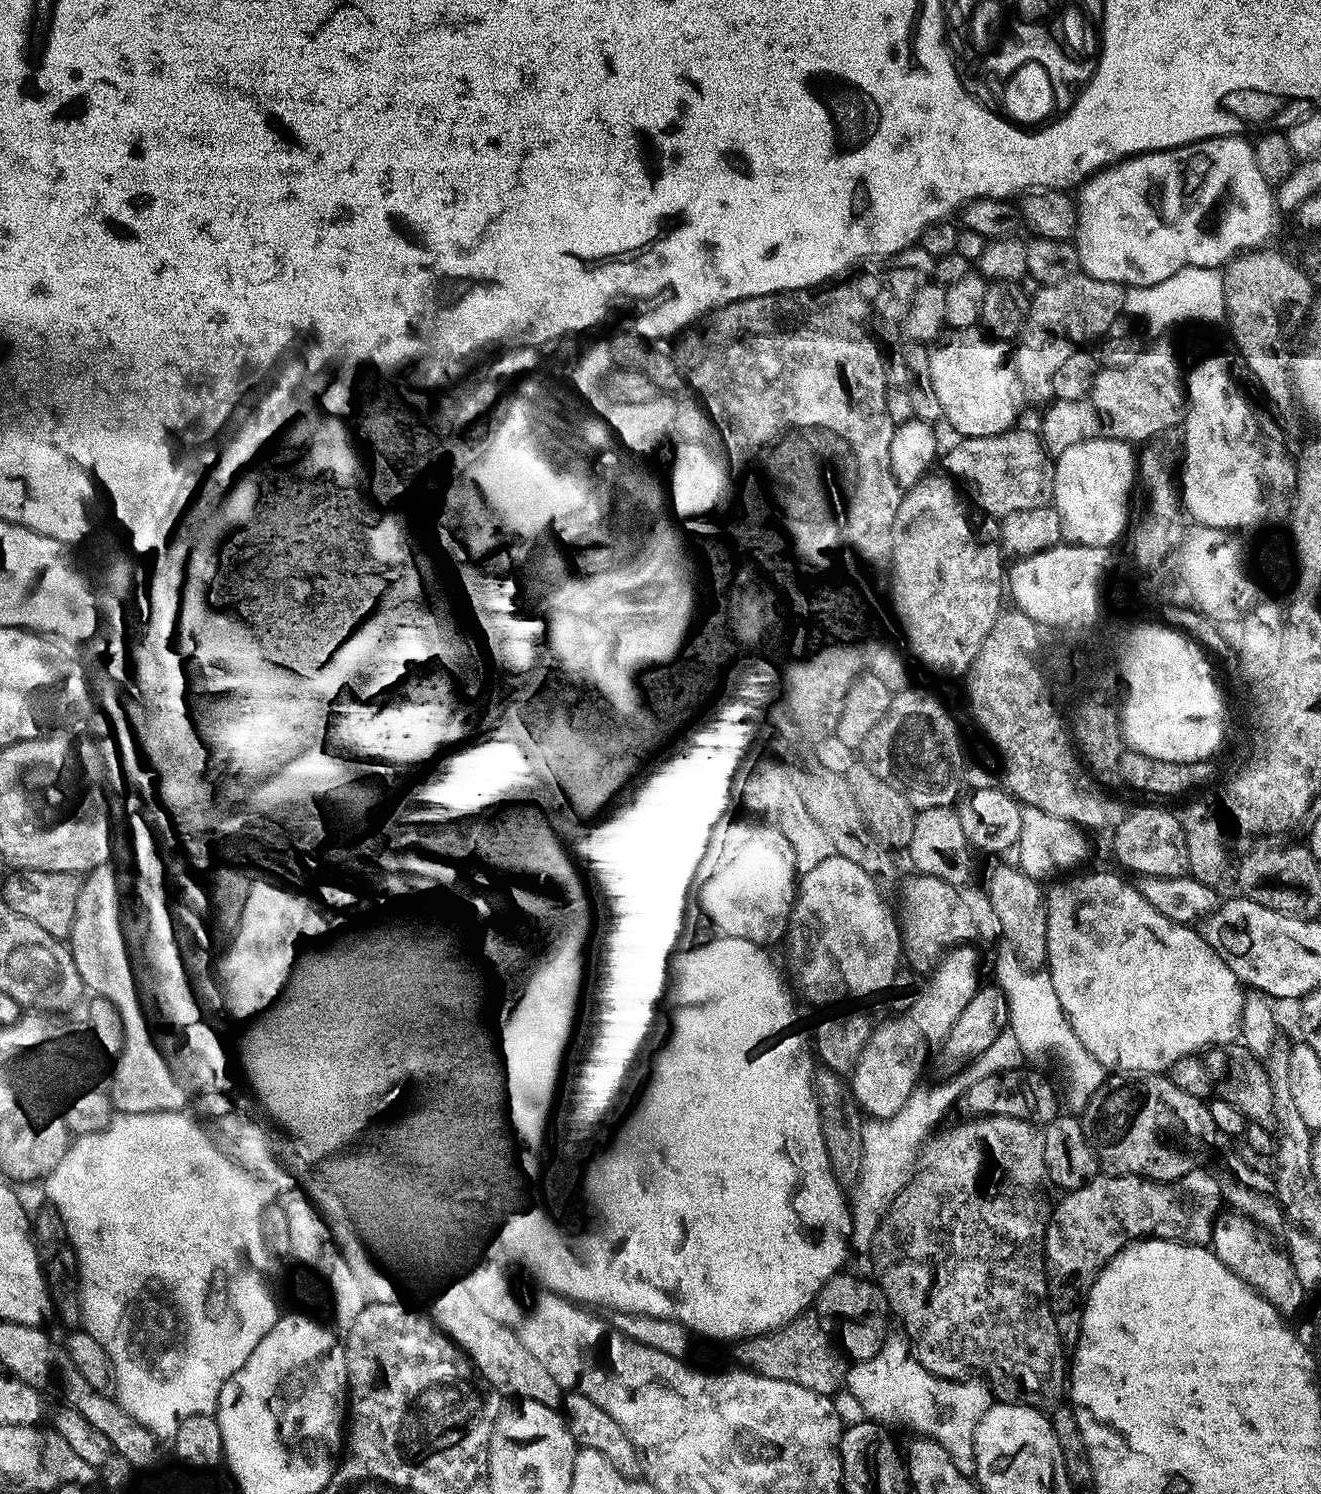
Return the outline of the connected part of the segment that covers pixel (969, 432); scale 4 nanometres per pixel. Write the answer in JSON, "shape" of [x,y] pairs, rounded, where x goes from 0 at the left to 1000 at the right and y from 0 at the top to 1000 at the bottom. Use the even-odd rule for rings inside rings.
{"shape":[[[742,221],[724,222],[722,225],[715,232],[713,240],[714,280],[721,283],[727,293],[749,293],[766,288],[773,283],[772,278],[778,270],[775,252],[766,239],[767,231]]]}

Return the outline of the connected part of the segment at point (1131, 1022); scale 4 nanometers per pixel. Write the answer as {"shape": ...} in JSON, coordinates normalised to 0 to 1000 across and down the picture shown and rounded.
{"shape":[[[827,585],[815,588],[807,592],[802,592],[793,598],[793,608],[793,643],[793,650],[796,652],[798,663],[801,663],[801,671],[808,680],[812,689],[819,697],[821,703],[827,707],[837,716],[847,716],[851,719],[881,719],[893,710],[903,706],[902,701],[917,702],[918,700],[930,700],[936,695],[940,688],[940,677],[939,677],[939,664],[940,659],[934,649],[914,632],[911,626],[908,627],[905,620],[886,617],[863,597],[862,594],[855,592],[843,585]]]}

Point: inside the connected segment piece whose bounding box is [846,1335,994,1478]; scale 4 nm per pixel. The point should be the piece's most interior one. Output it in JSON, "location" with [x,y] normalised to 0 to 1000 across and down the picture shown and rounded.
{"location":[675,928]}

